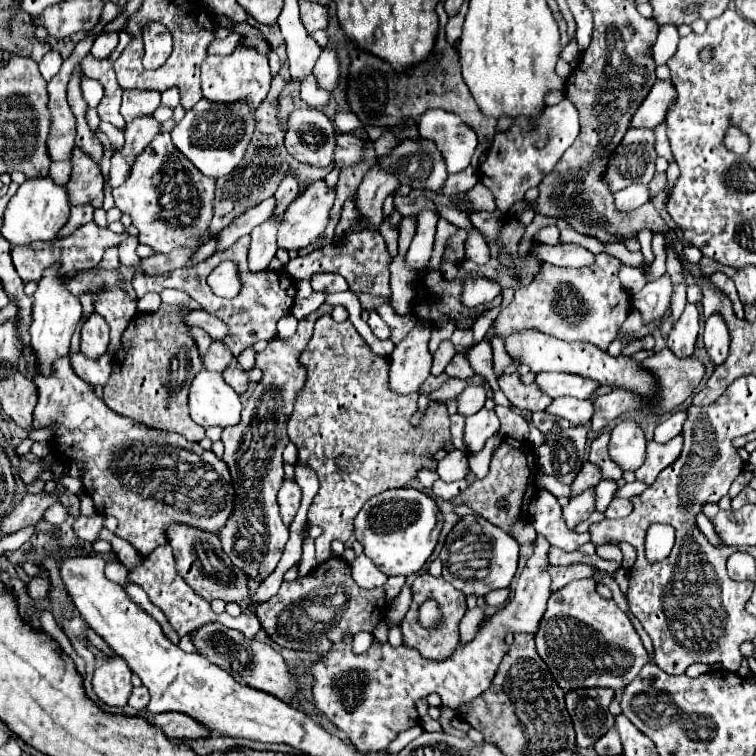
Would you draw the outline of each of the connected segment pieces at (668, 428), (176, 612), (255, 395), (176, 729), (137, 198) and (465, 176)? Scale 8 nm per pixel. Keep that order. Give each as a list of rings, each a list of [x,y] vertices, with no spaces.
[[[685,410],[677,412],[677,416],[671,416],[667,420],[663,420],[661,424],[657,424],[655,428],[655,442],[659,444],[667,444],[673,436],[677,436],[681,432],[681,426],[683,426],[683,420],[685,420]]]
[[[163,544],[161,548],[157,548],[151,556],[145,558],[145,562],[143,562],[139,568],[131,570],[131,572],[129,572],[129,580],[135,582],[135,584],[139,584],[139,586],[147,592],[149,600],[151,600],[159,610],[163,610],[163,614],[167,616],[169,624],[175,628],[175,632],[177,632],[181,638],[183,638],[185,634],[189,634],[193,628],[199,628],[199,626],[203,626],[203,624],[207,624],[207,622],[219,622],[227,626],[227,628],[242,632],[247,638],[255,638],[255,634],[261,630],[261,624],[259,624],[257,616],[248,615],[245,614],[245,612],[239,617],[232,617],[226,612],[215,614],[215,612],[211,610],[209,602],[207,602],[201,594],[197,594],[197,592],[185,582],[183,576],[179,576],[177,564],[175,564],[175,558],[173,558],[173,550],[171,550],[169,544]]]
[[[323,304],[319,310],[299,320],[299,328],[291,338],[275,338],[263,352],[255,358],[255,368],[263,372],[263,378],[251,390],[247,406],[241,412],[241,420],[235,426],[223,430],[225,454],[223,460],[231,470],[233,486],[237,488],[237,510],[233,512],[229,524],[221,530],[223,550],[229,554],[233,564],[245,572],[249,578],[265,580],[277,566],[283,548],[289,540],[289,528],[281,522],[277,492],[283,486],[283,448],[289,444],[287,420],[293,412],[293,404],[305,386],[307,368],[299,362],[301,352],[311,340],[313,324],[323,312],[329,314],[333,308]]]
[[[165,712],[165,714],[149,714],[149,722],[161,726],[169,738],[207,738],[211,736],[209,728],[205,724],[199,724],[187,714],[181,712]]]
[[[161,132],[161,142],[151,142],[133,162],[129,178],[119,186],[113,188],[115,206],[131,216],[133,226],[139,230],[139,242],[155,248],[155,252],[169,252],[175,246],[199,246],[201,234],[207,230],[211,220],[211,208],[213,208],[213,192],[215,192],[215,180],[203,176],[191,162],[187,162],[185,156],[175,148],[171,140],[171,132]]]
[[[470,165],[462,172],[449,174],[441,192],[443,194],[460,193],[471,189],[475,184],[477,184],[477,169]]]

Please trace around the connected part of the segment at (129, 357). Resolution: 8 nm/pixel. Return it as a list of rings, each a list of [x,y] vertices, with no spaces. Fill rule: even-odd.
[[[161,304],[159,310],[141,312],[129,322],[123,334],[123,350],[117,352],[117,356],[113,356],[113,380],[105,386],[103,400],[113,412],[127,416],[139,424],[165,430],[165,432],[177,432],[187,440],[199,442],[205,438],[205,428],[201,428],[191,420],[189,408],[187,408],[187,394],[189,394],[189,384],[193,376],[203,368],[203,360],[191,336],[191,326],[185,322],[185,316],[189,312],[191,312],[189,308],[183,310],[179,306]]]

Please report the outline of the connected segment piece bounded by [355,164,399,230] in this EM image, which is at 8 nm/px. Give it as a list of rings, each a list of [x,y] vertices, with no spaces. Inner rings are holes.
[[[373,166],[367,174],[361,186],[355,194],[355,210],[359,212],[357,226],[367,230],[379,230],[383,222],[383,202],[385,196],[393,194],[395,188],[399,188],[399,180],[395,176],[389,176],[387,172],[381,172],[381,166]]]

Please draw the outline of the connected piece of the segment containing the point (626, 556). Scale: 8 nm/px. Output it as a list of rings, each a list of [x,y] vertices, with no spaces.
[[[619,542],[619,548],[623,552],[623,564],[621,566],[625,570],[629,570],[635,564],[635,548],[631,544],[627,544],[627,542]]]

